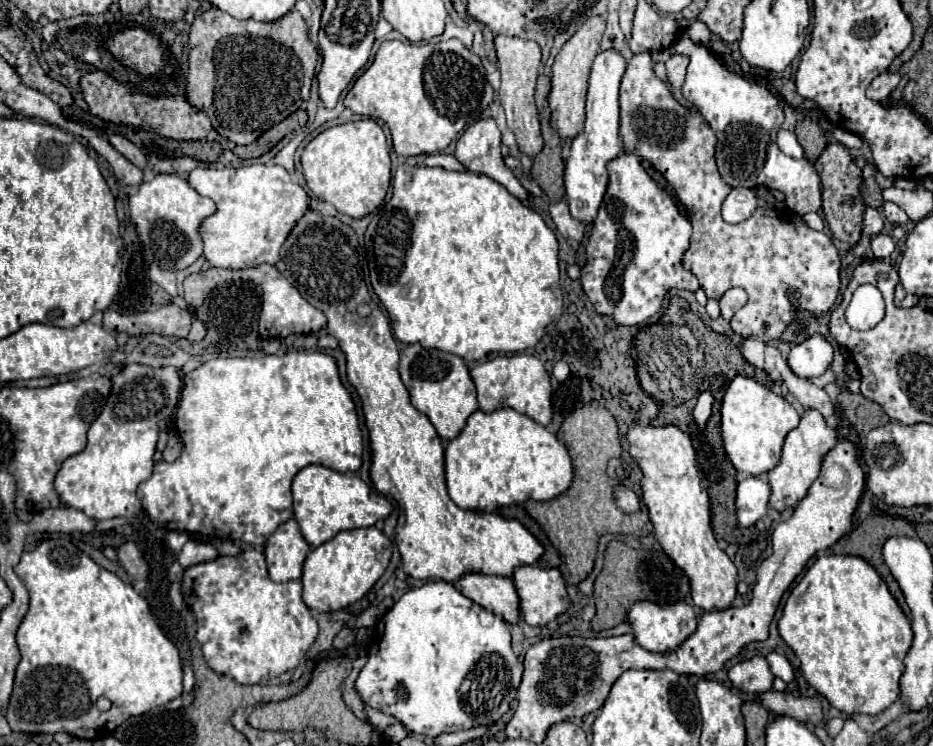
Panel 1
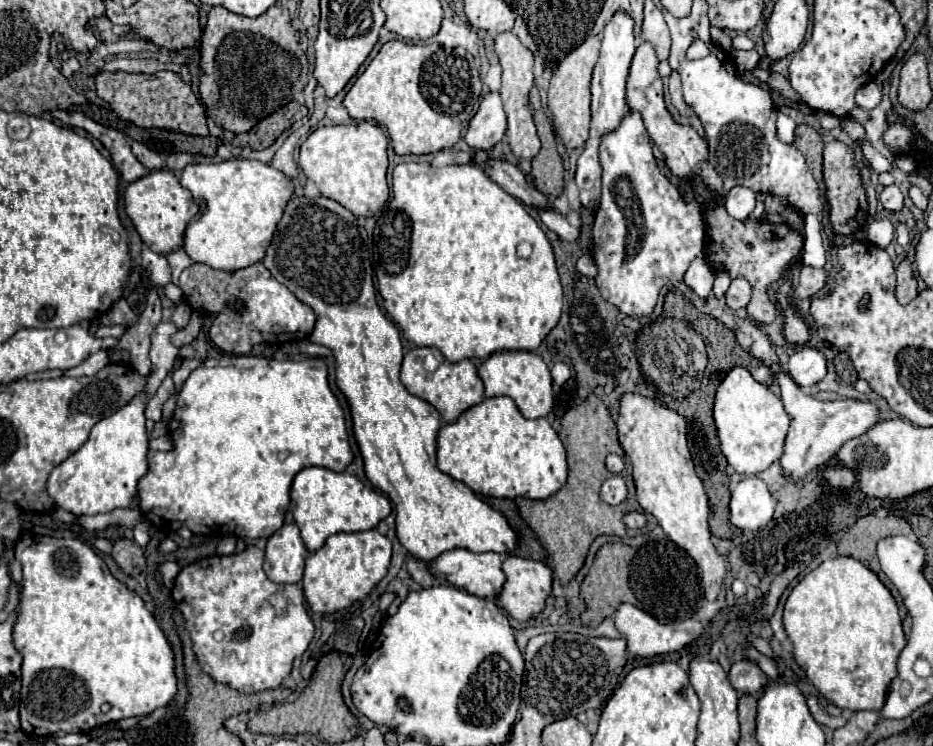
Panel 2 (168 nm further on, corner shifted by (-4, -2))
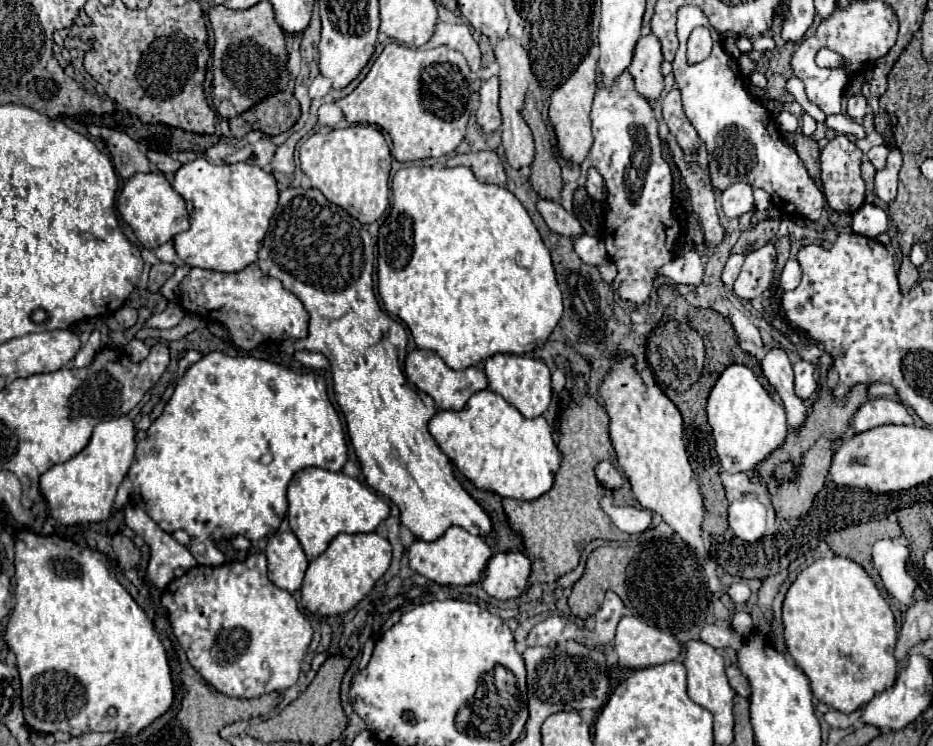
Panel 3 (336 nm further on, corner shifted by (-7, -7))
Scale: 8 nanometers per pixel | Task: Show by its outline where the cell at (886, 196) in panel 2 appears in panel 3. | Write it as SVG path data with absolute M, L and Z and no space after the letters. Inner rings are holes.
M893 148L887 156L887 164L885 168L877 170L875 174L875 194L883 200L883 202L891 202L897 196L897 172L901 168L901 152L897 148Z

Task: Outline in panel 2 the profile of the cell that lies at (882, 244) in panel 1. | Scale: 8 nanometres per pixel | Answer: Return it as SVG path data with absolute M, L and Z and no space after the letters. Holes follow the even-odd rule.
M868 217L868 241L880 249L886 249L894 239L894 225L886 217Z

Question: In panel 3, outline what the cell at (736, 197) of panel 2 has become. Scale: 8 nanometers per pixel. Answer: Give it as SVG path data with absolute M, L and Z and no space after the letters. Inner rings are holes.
M735 182L721 192L721 210L729 218L739 218L753 210L753 190L745 182Z

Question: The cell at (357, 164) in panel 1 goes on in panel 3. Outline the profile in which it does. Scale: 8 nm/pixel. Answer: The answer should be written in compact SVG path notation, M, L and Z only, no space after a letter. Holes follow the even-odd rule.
M355 124L343 130L329 130L325 134L317 132L309 136L307 142L299 148L299 162L301 162L301 170L311 178L311 186L321 190L323 196L327 196L327 200L347 210L361 224L373 224L387 210L389 206L389 186L387 184L389 184L391 156L389 156L389 146L383 134L375 126Z

